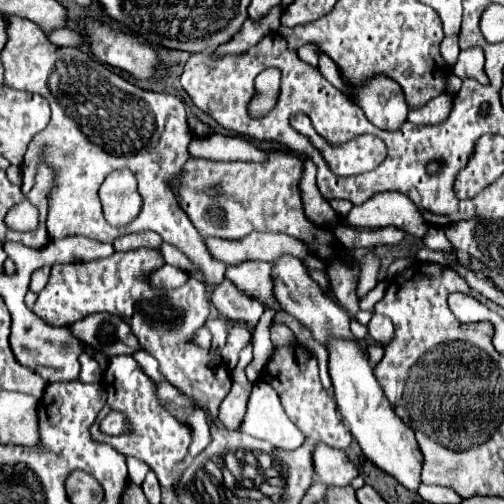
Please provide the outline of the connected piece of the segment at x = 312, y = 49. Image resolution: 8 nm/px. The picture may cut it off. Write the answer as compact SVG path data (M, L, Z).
M304 44L300 46L300 58L304 58L304 62L312 62L312 66L318 64L318 58L320 58L320 46L314 46L314 44Z

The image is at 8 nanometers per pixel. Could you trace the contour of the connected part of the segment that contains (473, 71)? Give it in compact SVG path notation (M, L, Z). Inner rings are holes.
M468 48L460 52L460 58L454 66L454 72L460 78L476 78L480 84L488 84L484 70L482 70L482 50L480 48Z

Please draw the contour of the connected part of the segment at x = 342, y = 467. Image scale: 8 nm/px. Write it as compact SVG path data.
M318 442L314 446L312 464L314 464L314 472L320 476L324 484L348 486L358 476L358 470L348 460L344 450L332 448L324 442Z

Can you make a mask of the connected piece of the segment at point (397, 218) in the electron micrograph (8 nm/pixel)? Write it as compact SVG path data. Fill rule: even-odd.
M380 192L368 198L362 206L354 206L344 222L354 228L384 228L398 226L404 228L410 236L424 236L428 230L426 220L400 192Z

